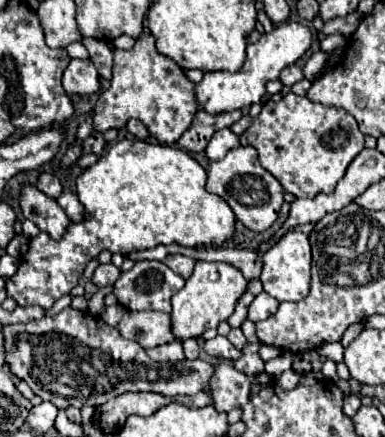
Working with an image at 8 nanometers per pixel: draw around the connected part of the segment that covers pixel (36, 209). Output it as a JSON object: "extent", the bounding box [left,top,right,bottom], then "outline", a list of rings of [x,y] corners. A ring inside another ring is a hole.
{"extent":[18,185,70,239],"outline":[[[24,185],[18,195],[20,209],[26,219],[38,225],[40,231],[46,231],[52,239],[60,239],[70,225],[70,219],[62,211],[62,207],[56,203],[56,199],[44,195],[34,185]]]}

